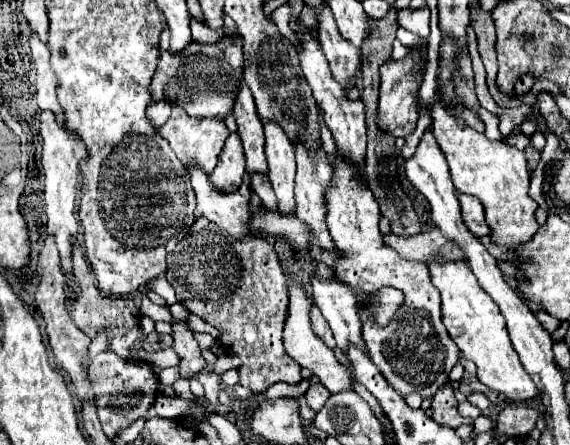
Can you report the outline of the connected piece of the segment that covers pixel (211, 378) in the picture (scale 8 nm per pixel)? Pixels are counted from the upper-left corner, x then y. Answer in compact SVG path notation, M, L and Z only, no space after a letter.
M214 372L212 374L204 374L204 376L198 376L198 380L200 380L200 384L206 390L208 406L212 410L216 410L218 408L218 392L220 392L220 378L218 378L218 374L214 374Z

